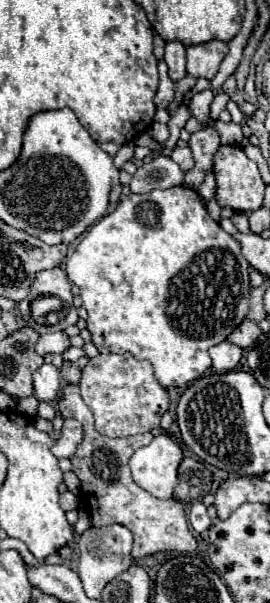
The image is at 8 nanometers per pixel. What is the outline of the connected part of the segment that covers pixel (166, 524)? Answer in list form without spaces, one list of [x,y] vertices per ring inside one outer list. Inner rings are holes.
[[[68,385],[68,389],[62,389],[62,395],[58,399],[60,415],[74,417],[84,427],[84,439],[78,445],[76,453],[70,457],[72,471],[82,483],[82,495],[86,499],[84,507],[92,519],[94,527],[104,525],[124,525],[134,535],[132,545],[132,557],[140,559],[146,555],[154,555],[158,551],[178,551],[178,553],[190,553],[196,549],[196,539],[190,533],[188,527],[188,513],[186,505],[178,499],[156,499],[142,487],[138,487],[128,469],[128,459],[138,451],[140,447],[148,445],[152,441],[152,433],[134,435],[128,439],[110,439],[100,435],[94,429],[94,419],[90,409],[80,397],[78,385]]]

